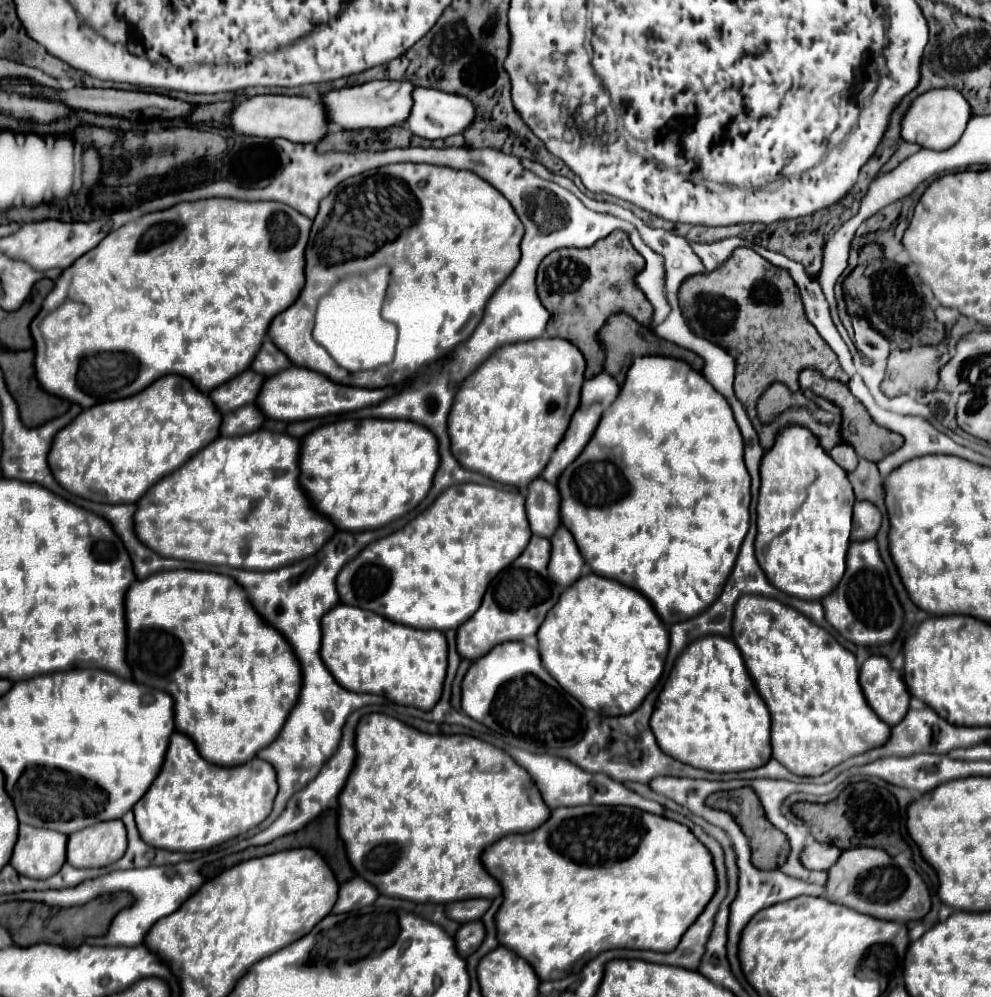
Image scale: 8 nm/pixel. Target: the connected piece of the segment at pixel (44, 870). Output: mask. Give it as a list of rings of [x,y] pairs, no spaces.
[[[21,825],[9,863],[19,875],[29,879],[47,879],[63,867],[65,853],[67,835]]]

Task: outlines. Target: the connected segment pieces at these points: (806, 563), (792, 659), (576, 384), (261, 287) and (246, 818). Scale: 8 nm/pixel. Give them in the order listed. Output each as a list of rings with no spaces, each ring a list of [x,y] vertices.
[[[785,425],[761,461],[755,557],[769,583],[799,599],[823,599],[845,573],[855,495],[847,473],[801,425]]]
[[[743,595],[735,603],[733,641],[739,647],[747,671],[771,713],[771,755],[791,773],[801,777],[821,775],[845,759],[879,747],[885,739],[889,739],[891,727],[877,717],[863,697],[857,681],[859,667],[855,655],[797,609],[771,597]]]
[[[539,337],[533,341],[511,343],[499,347],[485,363],[477,367],[459,387],[451,413],[449,413],[449,439],[451,453],[461,467],[483,473],[495,481],[525,489],[533,479],[541,475],[545,463],[549,463],[559,439],[563,439],[569,419],[579,403],[583,385],[585,359],[581,351],[565,341],[553,337]]]
[[[201,199],[193,203],[177,203],[165,211],[141,215],[139,219],[111,231],[93,251],[85,253],[59,275],[53,291],[45,297],[41,311],[31,323],[31,335],[35,341],[35,375],[39,385],[55,397],[73,401],[83,409],[89,409],[97,403],[135,395],[161,375],[169,373],[177,373],[191,379],[201,393],[209,393],[213,387],[227,383],[233,375],[239,375],[249,367],[253,355],[257,355],[257,347],[261,347],[263,339],[267,337],[267,327],[273,321],[273,317],[285,311],[285,307],[289,307],[301,293],[301,287],[305,283],[303,251],[309,239],[311,223],[311,219],[307,219],[293,207],[275,201],[249,203],[235,199]]]
[[[175,731],[157,779],[145,797],[137,801],[133,813],[145,843],[169,851],[197,851],[219,845],[259,825],[271,813],[275,795],[277,779],[271,763],[255,757],[227,771],[221,765],[201,759],[193,741]]]

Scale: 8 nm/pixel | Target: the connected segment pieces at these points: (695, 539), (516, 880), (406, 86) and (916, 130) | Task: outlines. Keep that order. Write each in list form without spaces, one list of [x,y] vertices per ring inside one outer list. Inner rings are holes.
[[[635,357],[633,359],[633,365],[627,371],[627,379],[621,391],[617,399],[609,405],[609,409],[605,409],[593,433],[593,439],[585,445],[581,455],[569,467],[565,467],[565,471],[559,475],[559,481],[557,481],[557,489],[561,495],[561,523],[575,537],[585,563],[593,569],[593,573],[609,579],[617,579],[619,583],[625,583],[627,587],[645,595],[653,603],[655,611],[661,615],[665,625],[673,625],[673,623],[679,623],[681,619],[691,619],[693,615],[699,615],[701,611],[705,611],[705,607],[709,607],[709,603],[713,603],[713,599],[717,599],[717,595],[721,595],[725,579],[733,571],[737,551],[749,529],[749,503],[751,503],[749,485],[751,485],[751,479],[743,463],[743,439],[741,439],[741,433],[737,431],[737,423],[733,419],[729,403],[723,399],[719,391],[711,387],[711,383],[701,373],[693,371],[689,363],[681,359],[671,359],[671,357]],[[623,467],[633,467],[633,475],[643,477],[643,481],[635,489],[629,487]]]
[[[559,807],[535,831],[507,835],[485,847],[483,867],[503,889],[503,903],[495,913],[497,941],[523,957],[539,981],[565,977],[573,963],[587,963],[613,947],[673,951],[681,931],[701,915],[715,893],[711,853],[693,833],[675,821],[629,807]]]
[[[369,81],[355,87],[329,91],[321,97],[331,123],[343,129],[387,129],[393,125],[405,125],[413,107],[413,85],[407,81]],[[385,91],[395,91],[387,95]]]
[[[953,87],[929,89],[923,95],[915,97],[909,109],[905,111],[901,119],[901,139],[935,151],[949,149],[963,135],[969,119],[971,119],[969,103],[965,103],[965,97],[959,91],[953,91]]]

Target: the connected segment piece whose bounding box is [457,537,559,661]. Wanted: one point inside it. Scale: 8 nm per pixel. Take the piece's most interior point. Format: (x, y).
(518, 598)

